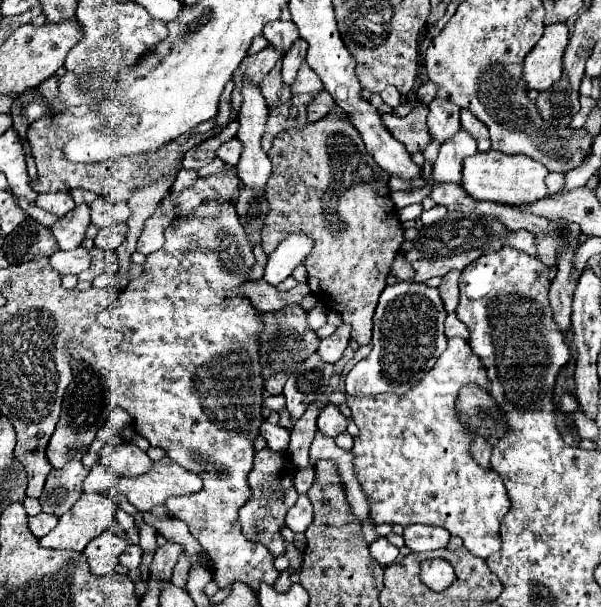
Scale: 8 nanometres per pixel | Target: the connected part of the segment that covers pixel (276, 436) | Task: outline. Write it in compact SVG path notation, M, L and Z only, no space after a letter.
M267 421L261 423L261 437L267 441L267 447L273 451L285 451L289 445L289 431L279 427L279 425L271 425Z

